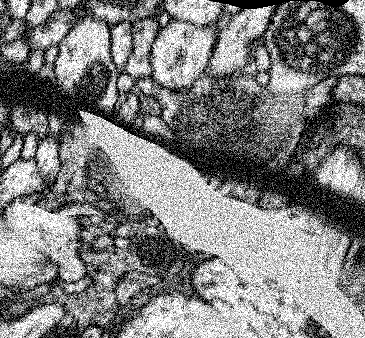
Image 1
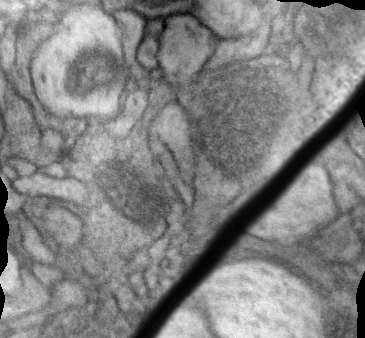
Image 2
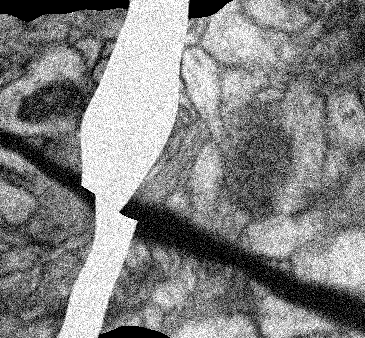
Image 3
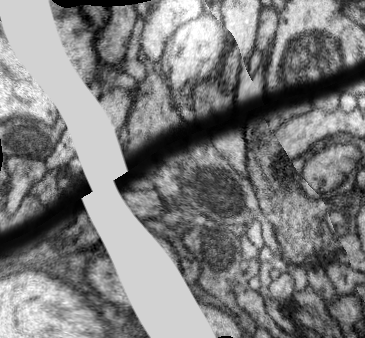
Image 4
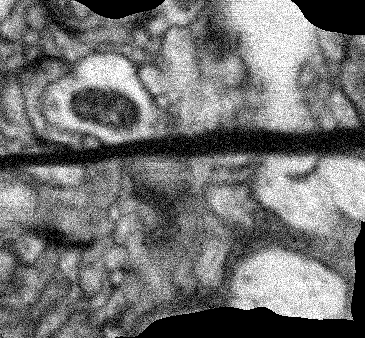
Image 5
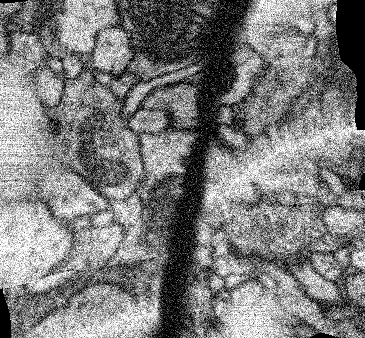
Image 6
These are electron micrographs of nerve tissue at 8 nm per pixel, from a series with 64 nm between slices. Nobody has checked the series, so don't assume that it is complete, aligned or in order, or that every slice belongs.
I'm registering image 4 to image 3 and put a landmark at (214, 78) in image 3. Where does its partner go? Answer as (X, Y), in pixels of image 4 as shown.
(235, 88)

